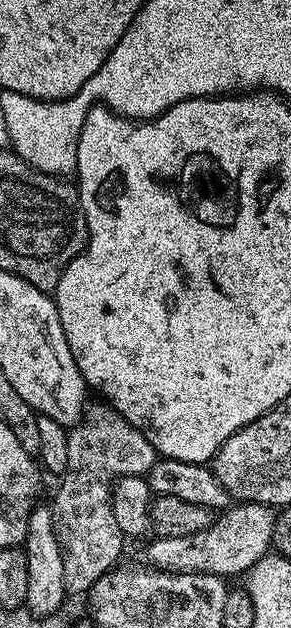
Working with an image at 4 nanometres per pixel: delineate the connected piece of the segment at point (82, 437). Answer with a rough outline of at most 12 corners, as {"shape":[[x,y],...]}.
{"shape":[[110,404],[67,433],[55,534],[68,594],[120,564],[111,487],[151,440]]}

